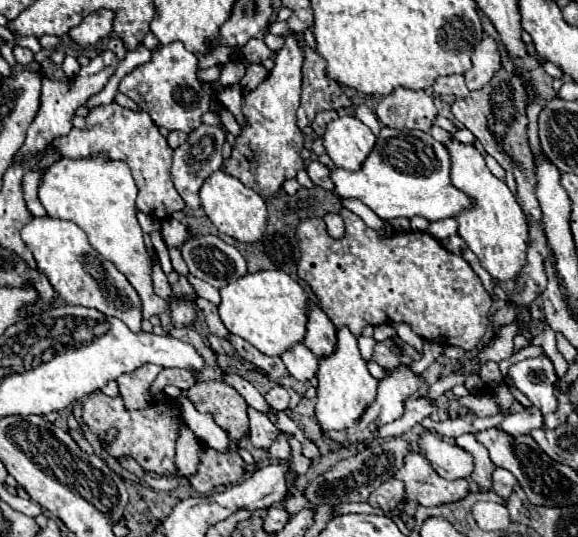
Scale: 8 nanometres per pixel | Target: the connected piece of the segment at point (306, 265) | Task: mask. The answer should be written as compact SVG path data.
M341 210L341 216L345 222L345 236L339 240L327 234L327 226L321 218L303 220L297 226L301 250L297 276L311 286L323 312L337 328L347 326L355 336L361 336L361 330L369 324L377 326L387 322L407 322L417 336L433 340L441 346L461 346L463 350L471 352L481 344L489 324L489 308L493 300L483 288L479 276L461 256L451 254L425 232L397 232L381 238L375 230L365 226L357 214Z

